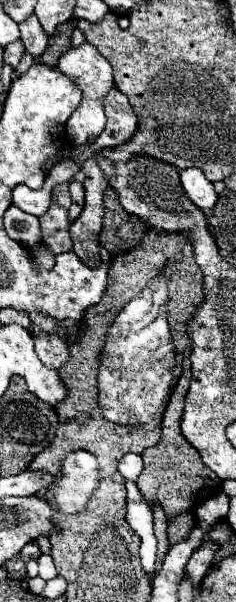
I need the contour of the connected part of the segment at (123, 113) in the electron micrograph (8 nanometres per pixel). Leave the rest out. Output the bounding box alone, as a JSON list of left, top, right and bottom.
[75,88,139,166]

